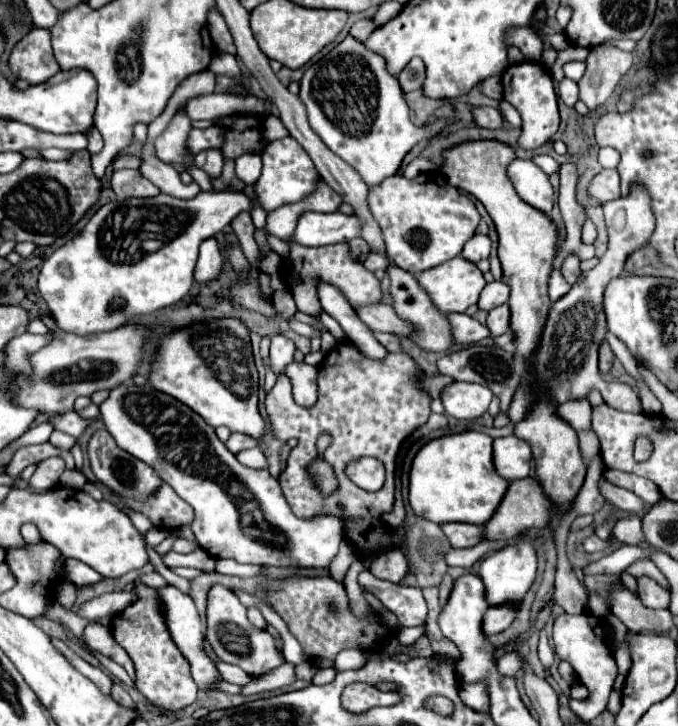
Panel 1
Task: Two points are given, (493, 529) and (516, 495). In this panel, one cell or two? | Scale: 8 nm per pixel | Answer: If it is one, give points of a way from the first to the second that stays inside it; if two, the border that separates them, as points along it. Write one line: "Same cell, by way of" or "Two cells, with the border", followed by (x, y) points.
Same cell, by way of (507, 513)

